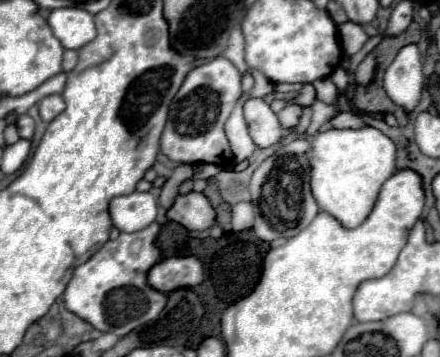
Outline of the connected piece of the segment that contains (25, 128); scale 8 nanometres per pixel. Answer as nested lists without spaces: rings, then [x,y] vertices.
[[[22,114],[16,122],[18,126],[18,134],[20,138],[26,138],[26,140],[32,140],[32,134],[34,134],[34,120],[28,116],[28,114]]]

